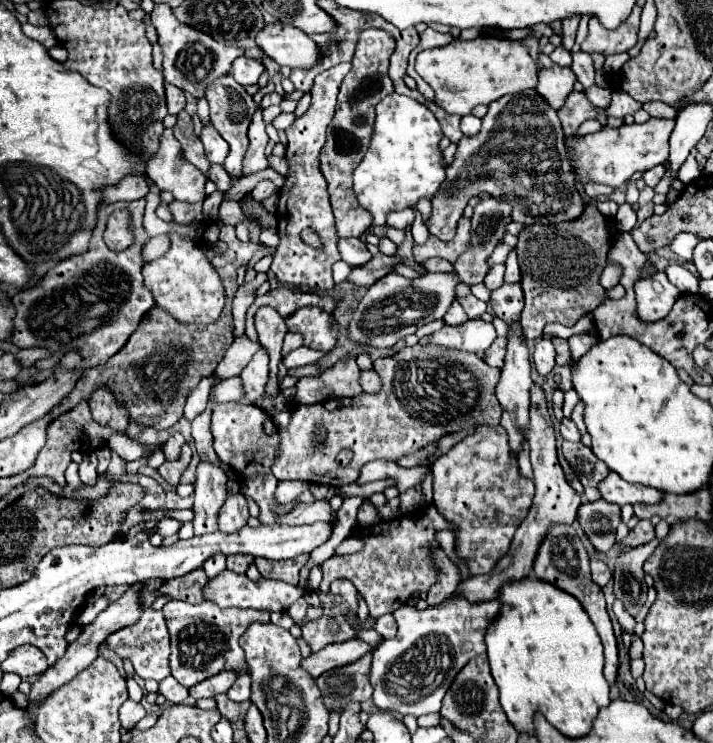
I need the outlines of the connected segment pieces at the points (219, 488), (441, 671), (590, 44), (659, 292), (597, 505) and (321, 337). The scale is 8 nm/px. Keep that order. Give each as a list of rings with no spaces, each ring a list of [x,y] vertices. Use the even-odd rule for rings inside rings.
[[[199,462],[193,504],[195,536],[217,532],[217,512],[227,498],[227,474],[213,462]]]
[[[445,600],[439,606],[429,606],[425,610],[417,610],[409,604],[397,608],[393,616],[399,624],[399,634],[393,640],[383,640],[373,652],[373,702],[383,712],[393,712],[397,716],[423,716],[439,712],[441,700],[457,672],[473,656],[485,652],[485,634],[499,616],[499,610],[501,604],[497,600],[481,604]],[[397,694],[409,694],[409,702],[403,702]]]
[[[637,6],[633,8],[629,20],[625,20],[625,24],[617,28],[617,32],[607,32],[605,28],[601,28],[601,24],[597,24],[597,20],[589,20],[589,36],[581,44],[581,50],[587,54],[599,52],[603,56],[631,50],[637,44],[639,16],[641,16],[641,8]]]
[[[663,272],[639,280],[635,284],[635,292],[637,292],[637,318],[645,324],[663,320],[669,314],[671,306],[675,304],[677,296],[681,296],[679,288],[673,286]]]
[[[605,500],[585,502],[577,510],[577,520],[597,552],[607,552],[615,544],[615,530],[621,522],[621,508]]]
[[[301,308],[293,316],[287,318],[287,326],[291,332],[303,334],[304,346],[323,352],[331,351],[337,344],[337,326],[325,328],[329,324],[327,312],[321,308]]]

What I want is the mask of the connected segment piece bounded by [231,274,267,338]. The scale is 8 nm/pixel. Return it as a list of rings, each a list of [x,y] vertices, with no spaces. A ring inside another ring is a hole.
[[[257,274],[253,282],[245,282],[241,286],[241,294],[235,294],[233,298],[233,306],[231,306],[231,312],[233,312],[233,325],[234,325],[234,338],[239,338],[245,334],[245,312],[247,308],[253,304],[255,300],[255,290],[267,280],[267,274]]]

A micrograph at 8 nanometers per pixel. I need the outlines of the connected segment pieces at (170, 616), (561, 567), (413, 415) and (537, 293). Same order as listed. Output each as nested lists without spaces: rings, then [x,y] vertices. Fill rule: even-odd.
[[[167,602],[163,606],[163,616],[167,622],[167,630],[171,636],[171,676],[179,680],[185,688],[191,688],[221,670],[231,670],[237,676],[247,674],[245,654],[239,646],[241,634],[253,622],[269,624],[269,614],[241,608],[217,608],[217,604],[185,604],[185,602]]]
[[[553,526],[553,530],[549,532],[547,540],[541,544],[537,560],[535,560],[535,578],[541,582],[549,582],[557,588],[561,588],[563,592],[575,596],[583,610],[589,614],[591,622],[595,624],[601,642],[605,646],[605,678],[609,684],[615,684],[617,680],[617,670],[619,670],[619,650],[617,650],[617,638],[613,634],[613,626],[609,620],[609,614],[605,610],[605,596],[601,592],[601,588],[597,588],[591,580],[589,580],[589,556],[583,548],[583,542],[579,540],[577,532],[573,526]]]
[[[427,344],[427,346],[411,346],[403,348],[393,356],[379,358],[373,362],[375,372],[383,380],[383,388],[377,394],[361,394],[357,398],[333,398],[327,402],[319,402],[313,406],[299,406],[295,408],[295,414],[291,412],[291,422],[287,428],[279,432],[279,454],[275,458],[275,464],[271,466],[271,472],[275,474],[278,481],[300,480],[313,482],[313,484],[327,484],[333,488],[341,488],[343,484],[351,484],[357,480],[361,466],[369,460],[385,458],[391,462],[397,462],[401,456],[417,452],[425,448],[431,442],[437,442],[445,434],[459,432],[461,428],[471,428],[471,426],[497,426],[501,420],[501,404],[495,396],[495,386],[499,382],[499,370],[487,366],[477,354],[471,352],[461,352],[461,350],[449,350],[443,346]],[[317,422],[323,422],[329,428],[329,440],[325,440],[325,448],[321,452],[313,452],[313,446],[307,442],[307,452],[301,455],[299,446],[313,436],[313,426]],[[349,448],[353,450],[353,460],[347,468],[339,468],[335,458],[339,450]]]
[[[593,204],[573,222],[551,224],[549,228],[533,224],[519,234],[517,256],[523,274],[521,286],[525,292],[521,326],[525,338],[539,338],[545,324],[551,322],[573,326],[581,316],[593,312],[597,304],[601,304],[605,288],[599,286],[599,276],[603,270],[603,254],[609,252],[611,242],[611,220]]]

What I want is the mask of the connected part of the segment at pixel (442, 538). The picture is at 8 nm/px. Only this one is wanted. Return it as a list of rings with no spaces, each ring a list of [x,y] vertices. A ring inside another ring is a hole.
[[[439,530],[437,532],[437,542],[443,548],[443,552],[453,558],[453,534],[449,530]]]

